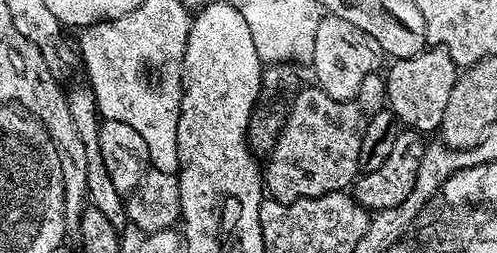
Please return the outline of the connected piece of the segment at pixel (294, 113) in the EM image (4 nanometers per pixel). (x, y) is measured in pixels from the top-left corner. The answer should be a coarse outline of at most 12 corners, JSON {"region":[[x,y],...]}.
{"region":[[369,74],[352,100],[300,87],[265,160],[282,204],[350,189],[384,111]]}

